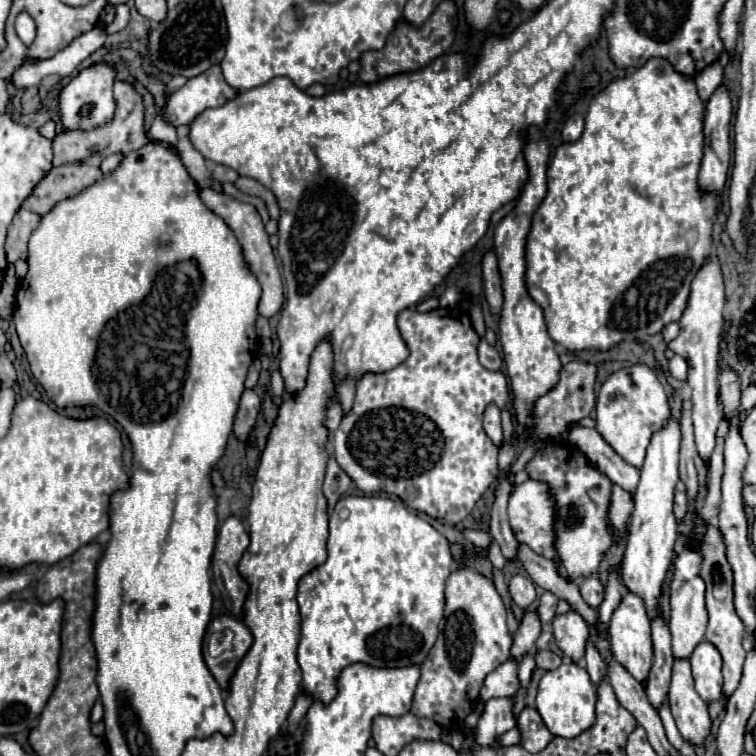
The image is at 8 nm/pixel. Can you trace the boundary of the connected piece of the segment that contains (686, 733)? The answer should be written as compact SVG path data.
M690 658L674 660L668 700L680 734L694 746L702 744L710 734L712 722L708 716L708 704L694 690Z

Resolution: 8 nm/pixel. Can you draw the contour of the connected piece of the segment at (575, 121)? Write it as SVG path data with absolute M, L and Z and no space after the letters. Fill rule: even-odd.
M572 114L566 120L564 128L562 128L562 138L566 142L574 142L574 140L578 140L582 136L582 130L584 130L584 116L582 114Z

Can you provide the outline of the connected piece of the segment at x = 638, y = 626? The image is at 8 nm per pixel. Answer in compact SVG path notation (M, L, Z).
M626 592L622 596L622 602L618 604L618 610L614 610L612 618L610 618L610 644L612 644L612 654L614 658L638 680L644 682L648 678L650 666L652 666L652 638L650 638L650 620L644 608L644 602L632 594Z

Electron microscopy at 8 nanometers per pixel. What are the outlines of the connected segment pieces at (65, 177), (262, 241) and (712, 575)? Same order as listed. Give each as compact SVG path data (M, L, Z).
M64 164L52 168L24 200L22 208L44 216L58 202L78 196L86 186L92 186L102 176L102 170L90 164Z
M204 188L200 190L200 198L202 202L214 212L218 214L226 224L228 228L234 232L234 236L238 238L238 244L242 246L242 256L244 256L244 262L246 266L250 268L250 272L258 278L260 286L262 286L262 298L258 302L258 312L264 316L264 318L270 318L274 314L278 314L282 310L282 304L284 304L284 288L282 288L282 278L280 278L280 272L278 272L278 264L276 264L276 258L274 258L274 252L272 252L272 246L268 242L268 234L264 230L264 224L256 212L254 206L250 204L244 204L244 202L238 202L222 192L214 192L210 188Z
M698 516L692 518L692 528L702 524L704 526L704 536L700 540L698 546L692 544L692 530L686 534L684 544L690 550L698 550L700 558L702 558L702 570L700 576L706 584L706 610L708 610L708 628L706 628L706 636L704 640L714 644L718 648L718 652L722 654L722 674L724 674L724 696L730 696L736 688L738 682L742 678L742 666L744 666L744 658L746 658L746 650L742 648L742 638L746 636L746 628L742 624L742 620L738 618L736 610L734 610L734 594L732 594L732 568L726 560L726 544L722 542L722 532L718 530L718 526L702 522Z

